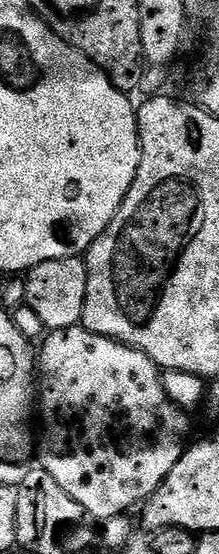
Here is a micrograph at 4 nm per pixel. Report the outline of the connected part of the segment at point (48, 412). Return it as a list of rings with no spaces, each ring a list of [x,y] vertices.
[[[83,326],[59,328],[50,331],[46,336],[49,337],[46,338],[41,352],[39,348],[41,441],[37,444],[37,456],[41,459],[40,471],[51,474],[51,478],[55,478],[55,482],[59,482],[59,486],[63,486],[63,490],[67,490],[67,494],[71,494],[71,498],[75,498],[75,502],[79,502],[79,506],[83,506],[83,510],[87,510],[87,514],[94,521],[104,522],[116,516],[124,516],[130,511],[128,508],[135,507],[136,509],[144,505],[149,496],[155,494],[155,490],[159,490],[167,474],[171,474],[175,462],[179,462],[179,458],[185,453],[187,441],[190,439],[188,438],[190,417],[182,408],[169,401],[161,381],[162,369],[158,368],[154,360],[147,358],[147,354],[143,354],[138,348],[132,348],[129,344],[120,344],[119,341],[112,340],[110,336],[100,336]]]

